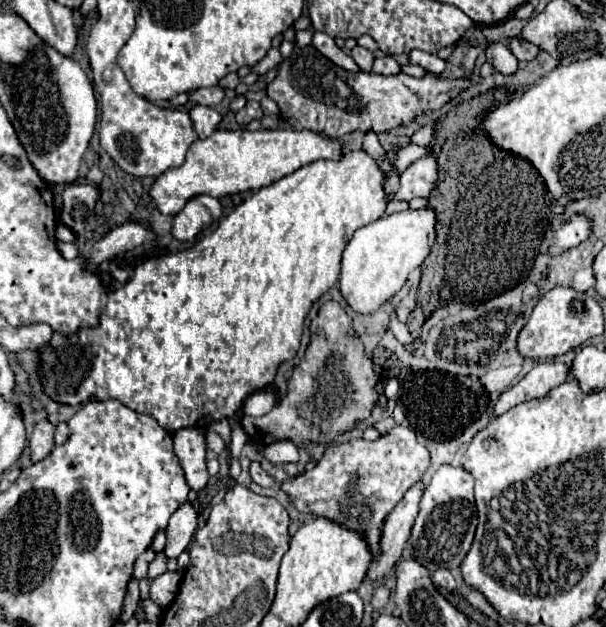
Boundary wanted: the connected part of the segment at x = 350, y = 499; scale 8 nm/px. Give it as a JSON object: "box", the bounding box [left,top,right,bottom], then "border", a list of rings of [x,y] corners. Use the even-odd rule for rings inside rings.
{"box":[283,426,429,558],"border":[[[395,426],[377,440],[349,440],[331,444],[313,470],[291,476],[283,482],[291,506],[301,514],[315,514],[341,524],[363,536],[373,558],[381,554],[381,528],[385,516],[395,508],[401,496],[429,468],[429,450],[417,442],[413,430]],[[345,454],[345,458],[343,458]]]}

